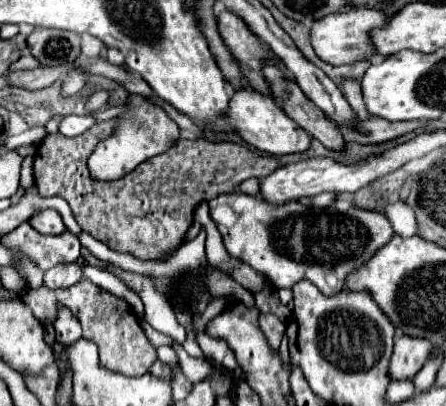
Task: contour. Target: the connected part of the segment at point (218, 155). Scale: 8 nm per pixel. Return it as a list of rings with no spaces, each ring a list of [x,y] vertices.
[[[107,120],[107,122],[95,124],[81,136],[73,136],[73,138],[67,138],[59,132],[45,136],[45,140],[39,144],[39,148],[35,152],[33,176],[35,176],[35,186],[41,196],[45,196],[45,198],[47,196],[61,196],[69,202],[73,216],[83,232],[101,240],[111,250],[127,252],[139,260],[157,260],[157,258],[163,258],[163,256],[169,256],[171,252],[175,252],[185,242],[187,230],[193,224],[193,210],[199,202],[211,200],[213,196],[223,194],[223,192],[233,192],[243,180],[261,178],[261,176],[271,174],[275,168],[279,168],[275,158],[261,156],[261,154],[251,152],[245,146],[239,146],[233,142],[179,140],[165,154],[149,158],[147,162],[139,164],[135,168],[135,172],[129,172],[127,176],[123,176],[119,180],[91,180],[89,170],[87,170],[87,158],[91,156],[97,142],[107,138],[113,132],[115,124],[117,124],[115,120]]]

